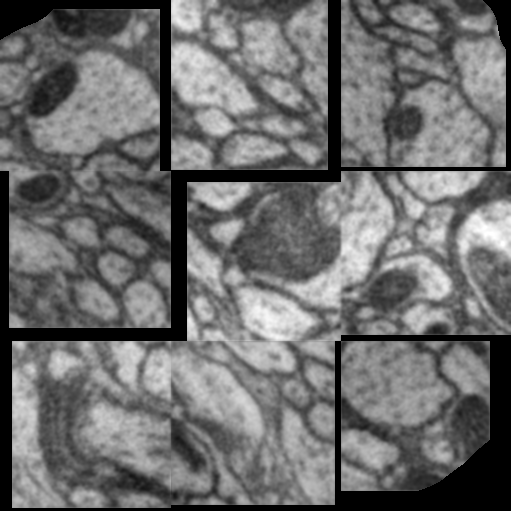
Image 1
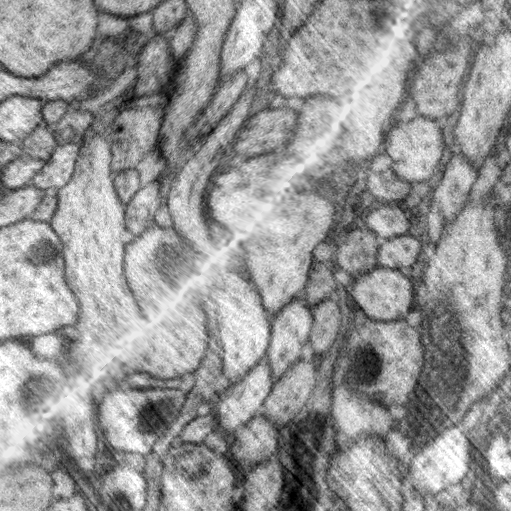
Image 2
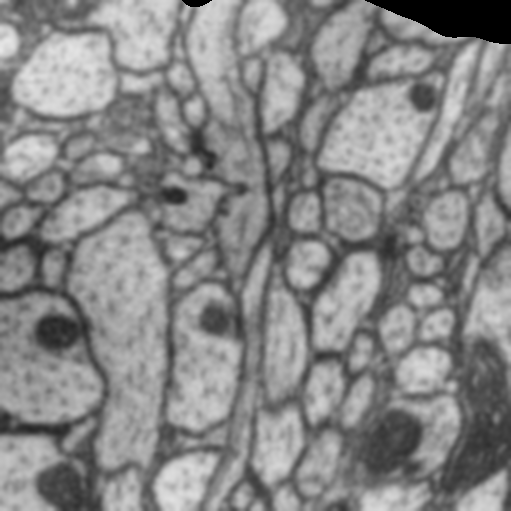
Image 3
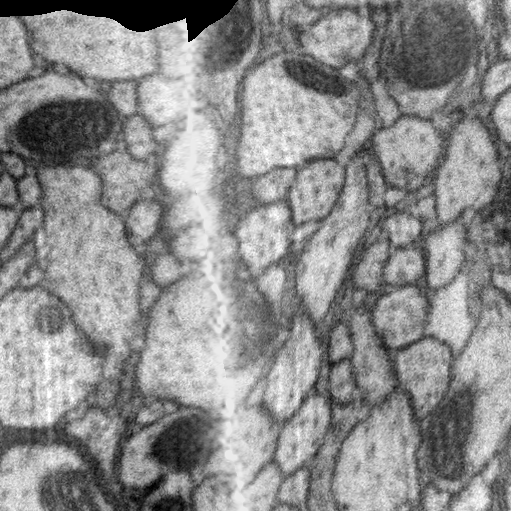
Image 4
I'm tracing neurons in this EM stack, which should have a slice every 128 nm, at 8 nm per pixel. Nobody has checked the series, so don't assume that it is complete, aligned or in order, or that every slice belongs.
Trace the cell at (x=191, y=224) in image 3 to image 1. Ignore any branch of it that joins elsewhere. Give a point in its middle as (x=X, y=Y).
(x=267, y=46)

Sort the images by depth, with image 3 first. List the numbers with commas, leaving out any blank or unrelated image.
3, 2, 4, 1

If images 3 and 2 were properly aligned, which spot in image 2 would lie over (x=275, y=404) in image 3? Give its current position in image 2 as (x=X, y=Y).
(x=241, y=347)

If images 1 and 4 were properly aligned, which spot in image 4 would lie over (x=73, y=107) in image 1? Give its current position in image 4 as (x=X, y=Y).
(x=299, y=106)

